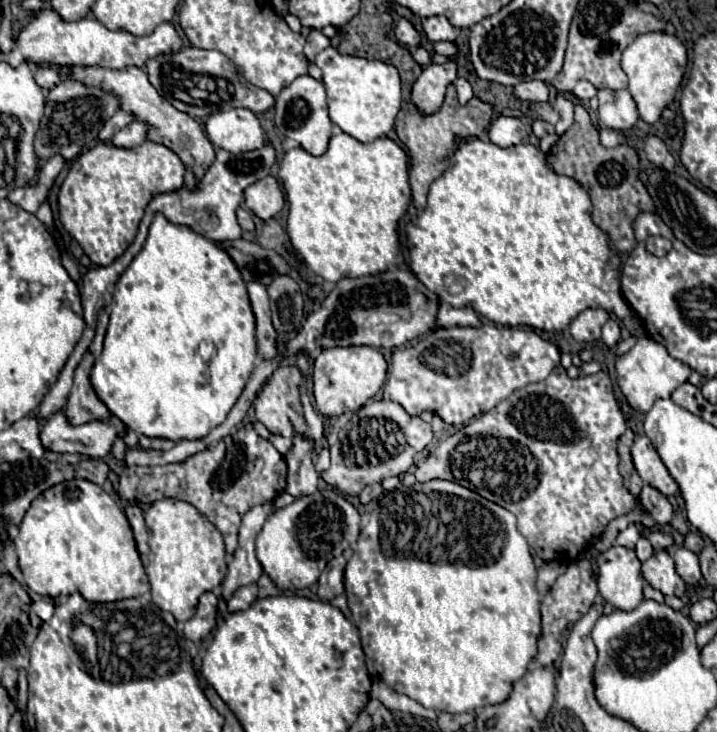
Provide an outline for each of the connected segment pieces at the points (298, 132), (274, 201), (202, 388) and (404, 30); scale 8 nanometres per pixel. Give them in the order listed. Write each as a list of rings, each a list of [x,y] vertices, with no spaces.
[[[310,74],[298,76],[290,86],[286,86],[278,98],[276,98],[276,106],[274,106],[274,124],[278,126],[278,130],[296,140],[304,150],[312,152],[314,156],[320,156],[326,152],[328,148],[328,140],[332,136],[332,122],[328,118],[328,106],[326,106],[326,92],[324,92],[324,84],[316,78],[312,78]]]
[[[266,176],[250,184],[244,190],[244,206],[262,220],[270,220],[272,216],[276,216],[284,206],[284,194],[278,180],[274,176]]]
[[[156,214],[150,224],[150,232],[148,232],[148,240],[146,240],[144,248],[138,252],[138,256],[130,262],[126,272],[116,282],[114,302],[112,302],[112,308],[109,308],[109,315],[103,350],[91,370],[90,381],[98,398],[108,406],[108,410],[114,416],[118,416],[126,424],[126,428],[130,428],[138,434],[150,436],[150,438],[166,438],[166,440],[176,442],[176,440],[204,438],[210,430],[214,430],[218,424],[222,424],[226,420],[230,408],[242,394],[242,390],[252,374],[254,360],[256,360],[256,336],[254,336],[254,314],[250,308],[246,284],[244,284],[244,280],[240,280],[240,272],[236,272],[232,258],[220,246],[216,246],[212,240],[192,232],[190,228],[172,224],[164,216]]]
[[[400,18],[396,22],[394,32],[396,32],[398,42],[402,42],[404,46],[418,46],[420,44],[420,34],[416,32],[416,28],[406,18]]]

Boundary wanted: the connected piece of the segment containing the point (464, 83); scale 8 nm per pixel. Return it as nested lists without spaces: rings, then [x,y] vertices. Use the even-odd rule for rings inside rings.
[[[458,77],[454,82],[454,86],[457,91],[459,103],[462,106],[466,105],[474,96],[471,84],[465,78]]]

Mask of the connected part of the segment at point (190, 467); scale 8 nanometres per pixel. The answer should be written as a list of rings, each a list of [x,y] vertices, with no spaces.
[[[252,424],[242,426],[234,432],[236,438],[226,436],[216,446],[194,454],[186,462],[180,464],[164,464],[164,466],[126,466],[120,472],[120,496],[132,504],[152,504],[162,498],[176,498],[192,504],[198,508],[224,536],[226,544],[226,558],[230,562],[236,546],[238,546],[238,528],[244,512],[256,504],[264,504],[268,500],[274,500],[278,494],[286,488],[286,460],[282,460],[282,454],[262,436],[258,436],[252,428]]]

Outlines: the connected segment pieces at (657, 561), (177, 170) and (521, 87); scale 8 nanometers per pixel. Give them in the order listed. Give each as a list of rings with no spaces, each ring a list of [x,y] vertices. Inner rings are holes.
[[[666,550],[654,552],[654,556],[642,564],[642,574],[648,580],[648,584],[660,590],[662,594],[682,598],[686,592],[686,582],[678,576],[674,560]]]
[[[146,140],[136,148],[116,148],[98,142],[72,162],[72,170],[58,192],[58,208],[62,226],[78,240],[86,256],[108,266],[134,242],[144,208],[156,194],[176,192],[184,186],[186,166],[166,146]]]
[[[530,80],[514,86],[514,94],[528,102],[548,102],[548,86],[542,80]]]

